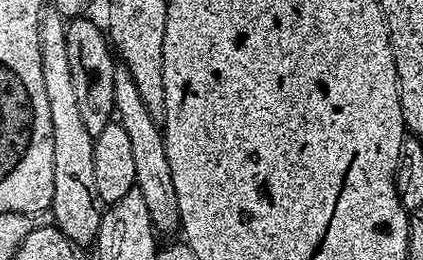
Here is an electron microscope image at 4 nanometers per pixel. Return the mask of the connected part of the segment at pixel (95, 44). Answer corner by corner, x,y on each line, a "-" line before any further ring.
88,17
73,18
67,24
68,38
66,39
66,55
70,59
70,76
74,78
74,92
78,94
78,112
82,114
82,124
92,138
96,138
113,120
116,112
114,103
114,71
118,68
112,57
108,54
108,45
104,42
104,35
99,27

